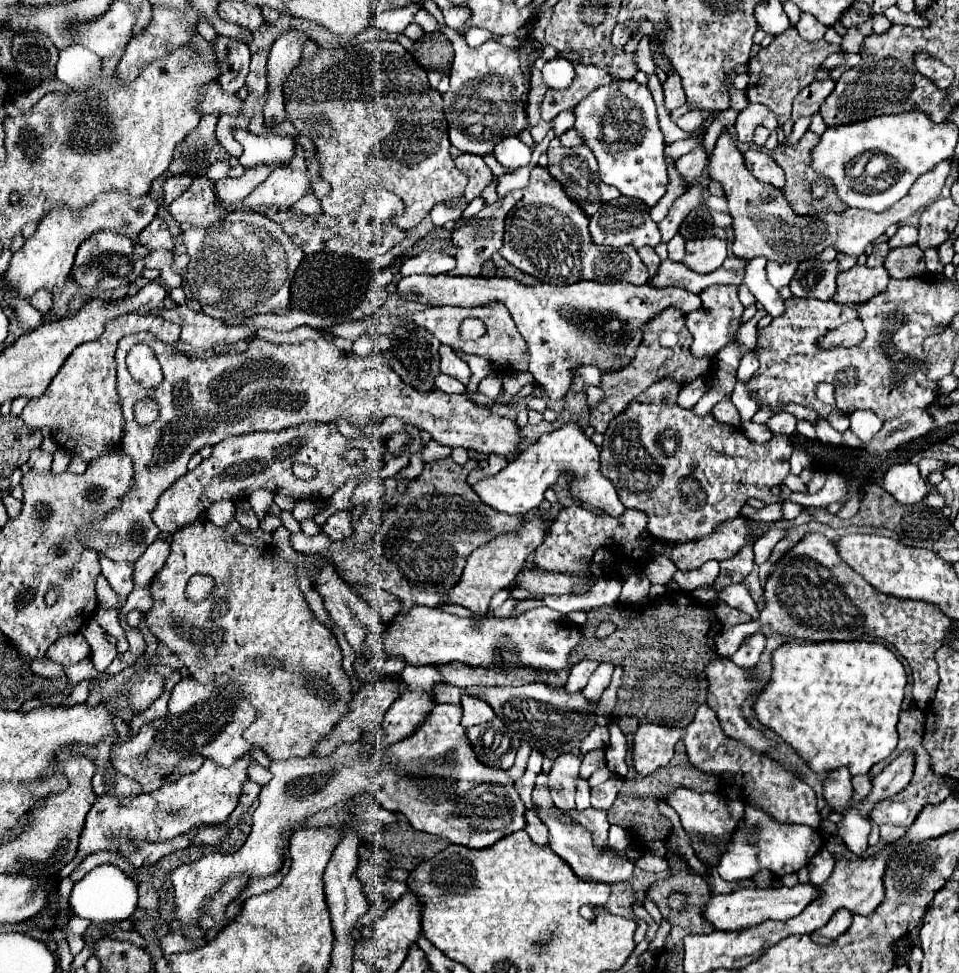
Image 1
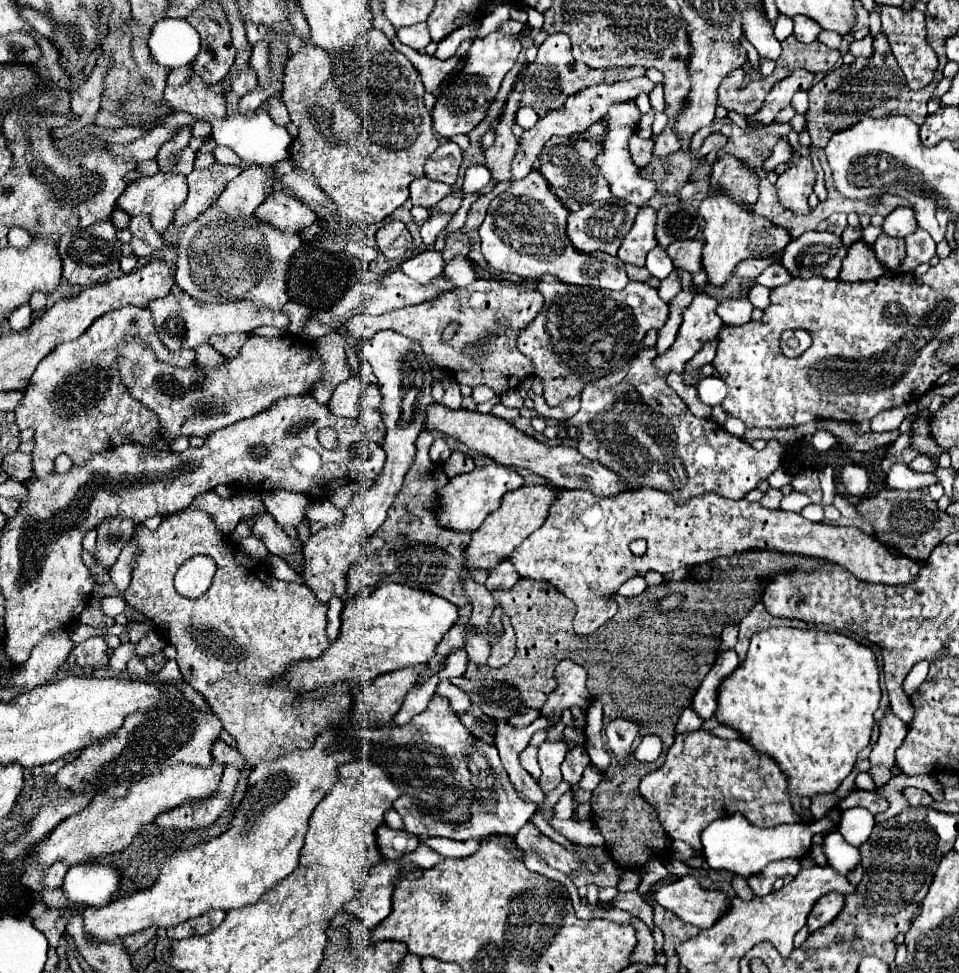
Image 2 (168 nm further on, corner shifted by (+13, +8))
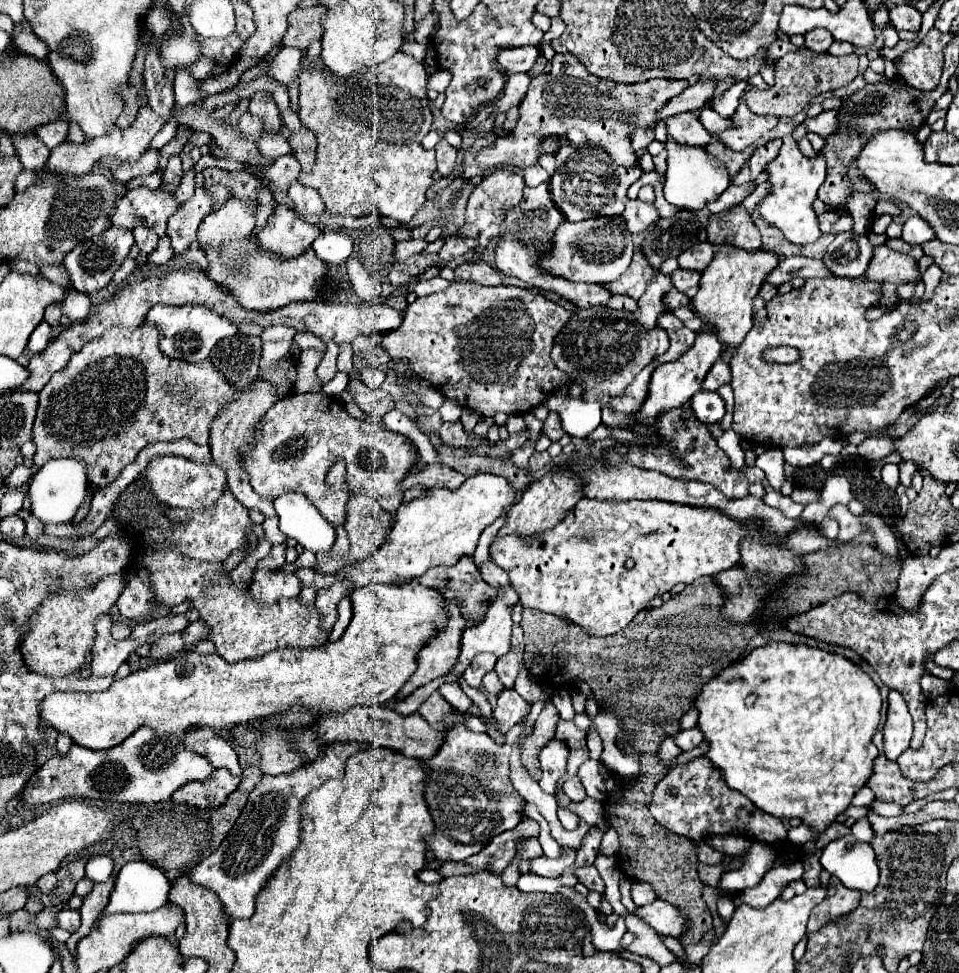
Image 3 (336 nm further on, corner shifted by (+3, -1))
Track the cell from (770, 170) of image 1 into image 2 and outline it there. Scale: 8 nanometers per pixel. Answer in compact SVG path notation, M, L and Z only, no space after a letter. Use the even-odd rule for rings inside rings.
M721 155L713 163L713 175L711 175L711 187L715 189L725 187L737 201L743 201L745 205L753 205L759 197L759 175L755 169L751 169L747 163L733 155Z

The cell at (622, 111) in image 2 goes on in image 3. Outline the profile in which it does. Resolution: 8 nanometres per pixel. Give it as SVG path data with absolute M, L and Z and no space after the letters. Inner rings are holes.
M637 198L637 200L627 202L627 208L623 210L621 218L625 220L625 226L631 234L641 234L655 224L659 214L657 214L653 204L647 204L647 202Z

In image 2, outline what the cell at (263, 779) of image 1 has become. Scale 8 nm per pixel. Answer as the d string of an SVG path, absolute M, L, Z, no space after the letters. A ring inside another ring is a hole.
M221 739L215 741L215 745L213 745L213 759L215 759L215 761L221 761L221 763L225 763L225 765L233 765L233 767L237 767L237 769L249 767L249 763L245 761L245 757L241 757L241 753L237 753L235 747L225 745Z

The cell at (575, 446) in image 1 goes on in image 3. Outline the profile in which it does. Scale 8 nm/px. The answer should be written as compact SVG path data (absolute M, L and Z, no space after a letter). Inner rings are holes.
M493 474L471 476L457 490L429 488L423 498L413 498L395 510L385 542L373 552L373 556L349 564L335 574L321 576L311 568L299 568L295 574L301 580L301 586L311 586L317 592L335 582L335 578L347 578L353 590L367 586L369 582L407 582L425 574L433 566L455 566L459 558L473 556L479 534L501 516L503 508L513 502L513 496L515 490L509 482Z

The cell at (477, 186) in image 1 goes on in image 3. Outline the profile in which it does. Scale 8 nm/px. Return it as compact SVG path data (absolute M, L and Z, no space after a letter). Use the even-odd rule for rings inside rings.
M441 138L439 144L435 146L435 154L437 154L437 172L441 174L441 178L447 178L455 166L457 150L445 138Z

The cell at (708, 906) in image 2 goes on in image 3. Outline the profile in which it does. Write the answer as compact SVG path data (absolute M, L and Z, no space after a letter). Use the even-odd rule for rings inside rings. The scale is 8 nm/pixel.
M661 900L641 906L631 914L639 916L645 924L649 924L661 936L679 936L685 926L685 918L681 918L679 910L667 902L661 902Z

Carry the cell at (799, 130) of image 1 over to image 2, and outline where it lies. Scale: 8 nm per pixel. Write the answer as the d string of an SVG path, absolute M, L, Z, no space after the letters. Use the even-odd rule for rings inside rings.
M805 91L795 93L795 97L793 97L793 101L791 101L793 109L795 109L799 115L805 115L805 113L807 113L807 103L809 103L809 99L807 99L807 93L805 93Z

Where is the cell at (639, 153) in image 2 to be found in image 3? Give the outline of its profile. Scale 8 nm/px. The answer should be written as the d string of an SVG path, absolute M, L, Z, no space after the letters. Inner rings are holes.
M555 54L551 62L547 62L545 70L531 80L529 90L525 94L525 98L519 104L519 122L517 126L507 134L497 138L493 144L485 146L479 150L475 164L487 172L487 170L499 170L499 168L527 168L533 166L537 162L537 144L543 136L563 136L567 128L579 128L585 132L587 136L587 144L591 146L601 146L617 164L621 166L635 166L629 162L635 162L637 156L635 154L623 154L623 140L631 138L631 130L635 126L641 128L655 128L657 126L657 118L655 114L663 108L663 104L667 104L671 98L675 98L677 94L681 94L685 88L689 86L687 80L667 80L667 78L655 78L655 80L647 80L641 84L617 84L613 80L603 80L597 78L593 74L587 72L587 68L571 54Z

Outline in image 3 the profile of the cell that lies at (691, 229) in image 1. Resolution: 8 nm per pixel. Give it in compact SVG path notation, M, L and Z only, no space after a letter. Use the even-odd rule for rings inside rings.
M683 210L671 218L659 218L645 234L641 250L651 268L659 268L667 258L677 258L683 250L705 240L707 232L697 214Z

